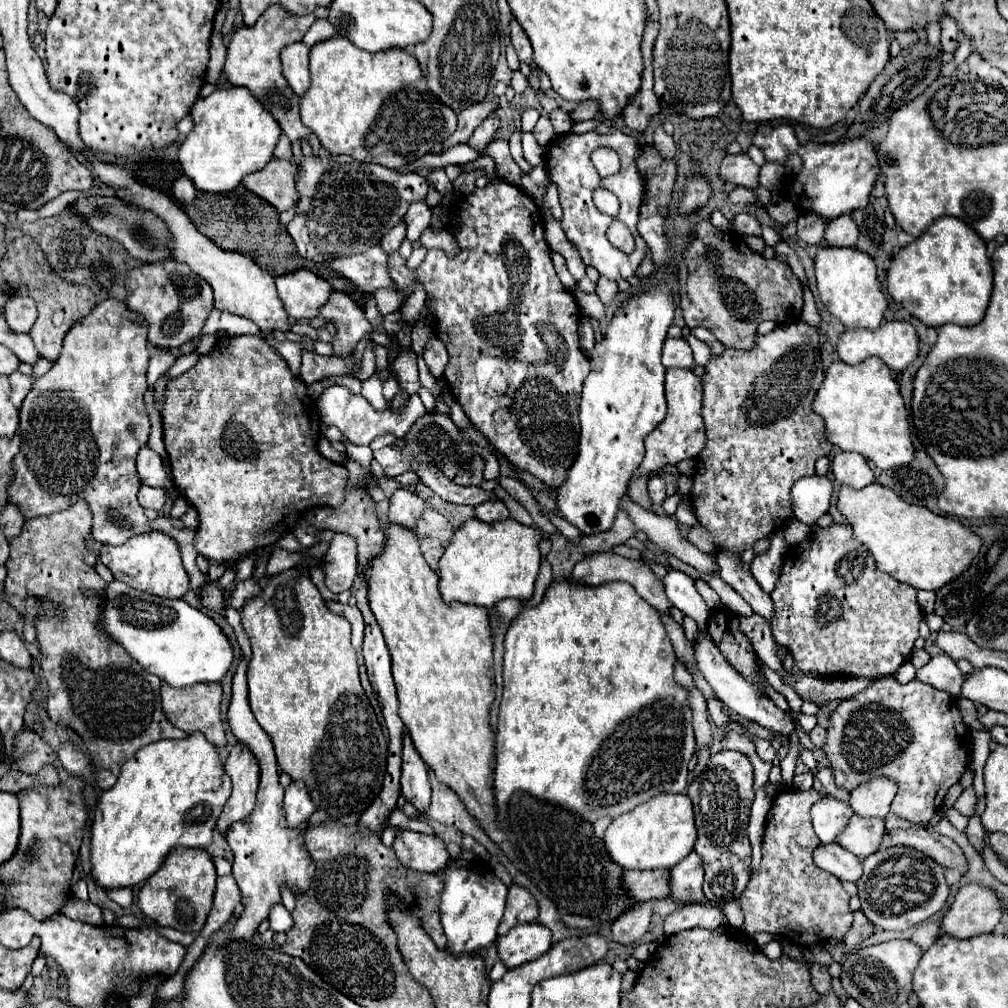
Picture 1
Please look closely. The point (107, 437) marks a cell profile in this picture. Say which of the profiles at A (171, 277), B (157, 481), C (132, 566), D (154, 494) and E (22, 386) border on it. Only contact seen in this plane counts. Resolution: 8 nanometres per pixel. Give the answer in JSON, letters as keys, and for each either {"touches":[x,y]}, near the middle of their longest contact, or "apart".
{"A":{"touches":[143,318]},"B":{"touches":[135,464]},"C":{"touches":[126,540]},"D":{"touches":[138,500]},"E":{"touches":[26,394]}}

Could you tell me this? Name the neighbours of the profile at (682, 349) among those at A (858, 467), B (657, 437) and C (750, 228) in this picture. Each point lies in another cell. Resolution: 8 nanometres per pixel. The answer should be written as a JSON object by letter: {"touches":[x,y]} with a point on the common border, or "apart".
{"A":"apart","B":{"touches":[679,367]},"C":"apart"}

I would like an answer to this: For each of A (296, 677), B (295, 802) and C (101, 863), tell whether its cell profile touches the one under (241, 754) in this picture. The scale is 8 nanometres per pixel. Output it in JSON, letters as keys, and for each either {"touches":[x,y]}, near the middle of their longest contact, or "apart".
{"A":"apart","B":"apart","C":{"touches":[229,795]}}

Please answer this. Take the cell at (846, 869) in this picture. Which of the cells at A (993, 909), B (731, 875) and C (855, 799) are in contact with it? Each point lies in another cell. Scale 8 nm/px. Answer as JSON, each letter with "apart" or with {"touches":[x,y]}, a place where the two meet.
{"A":"apart","B":"apart","C":"apart"}

